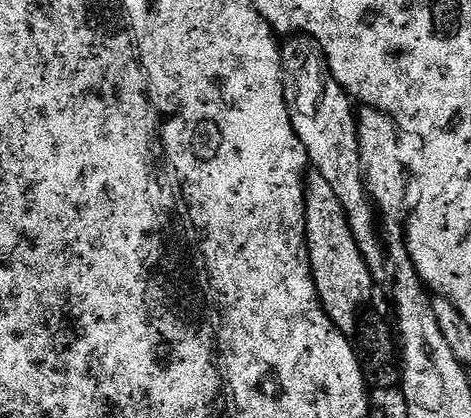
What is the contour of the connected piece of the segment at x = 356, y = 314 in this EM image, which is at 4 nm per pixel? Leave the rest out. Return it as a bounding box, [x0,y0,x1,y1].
[305,170,375,336]

